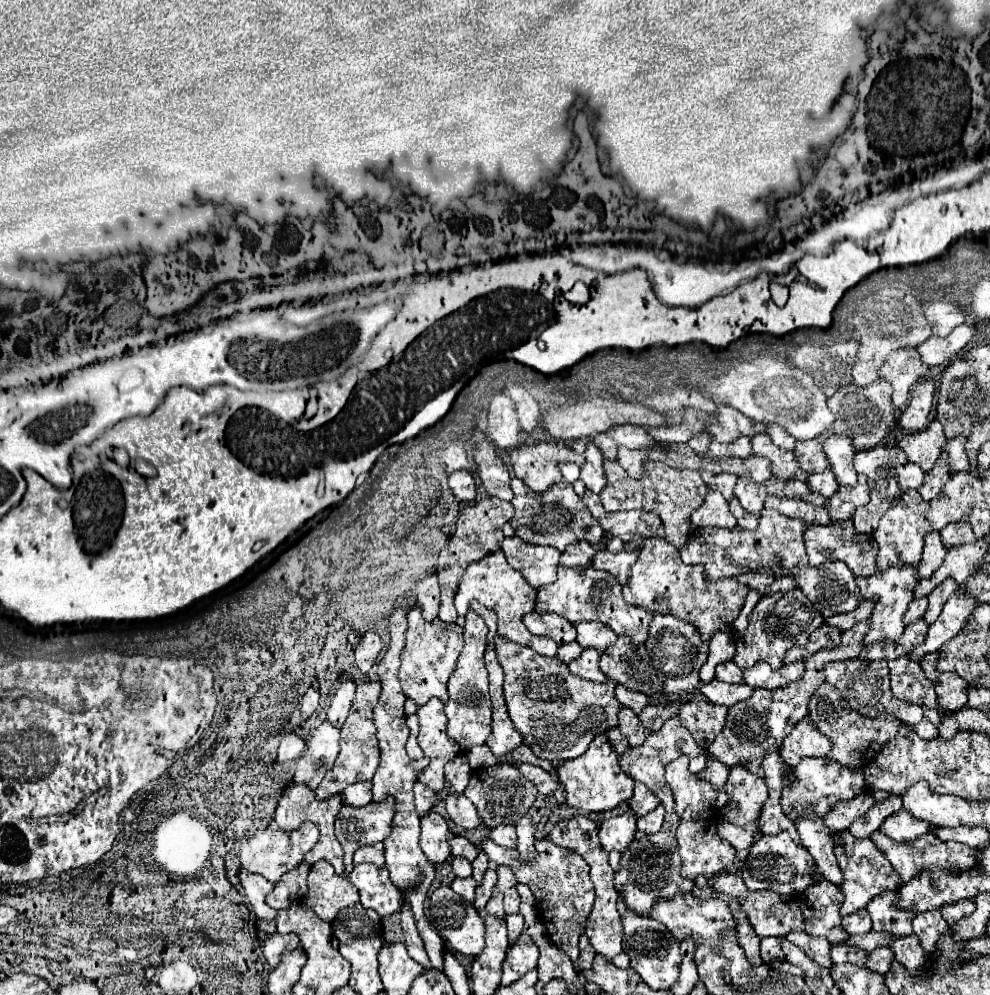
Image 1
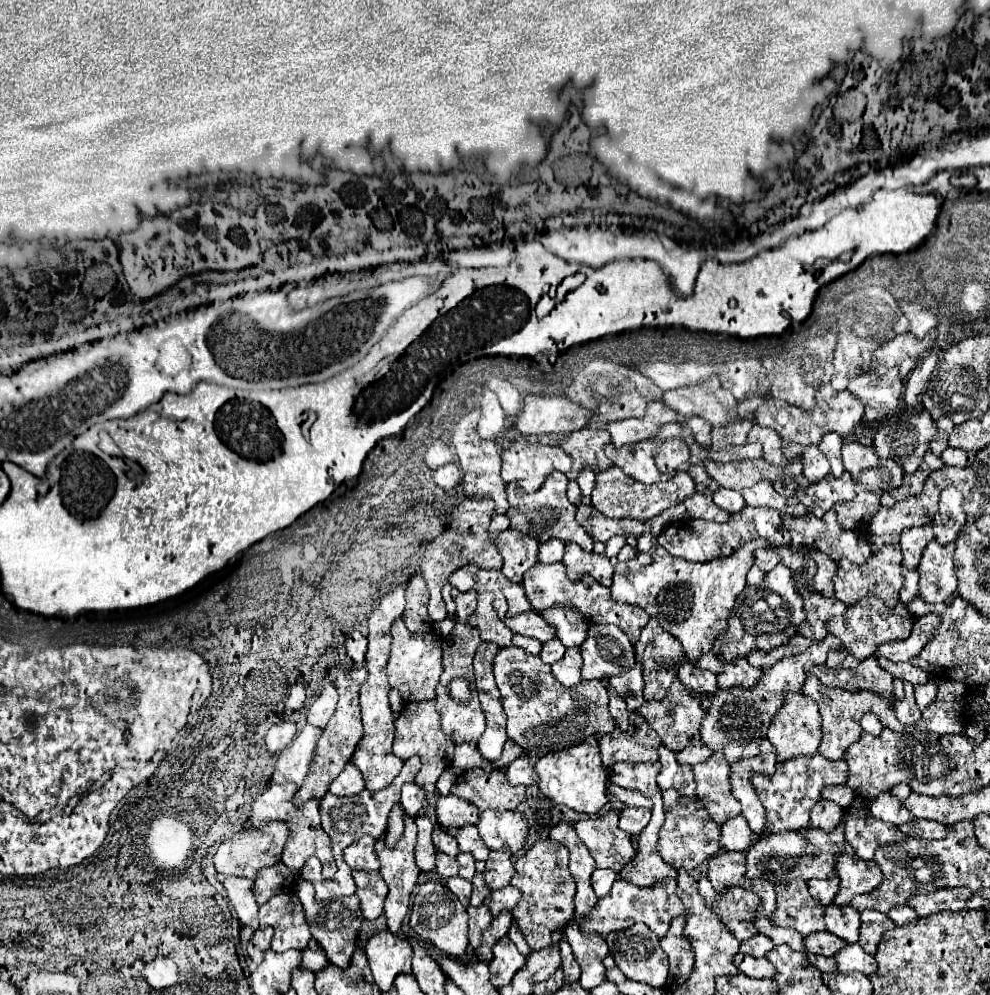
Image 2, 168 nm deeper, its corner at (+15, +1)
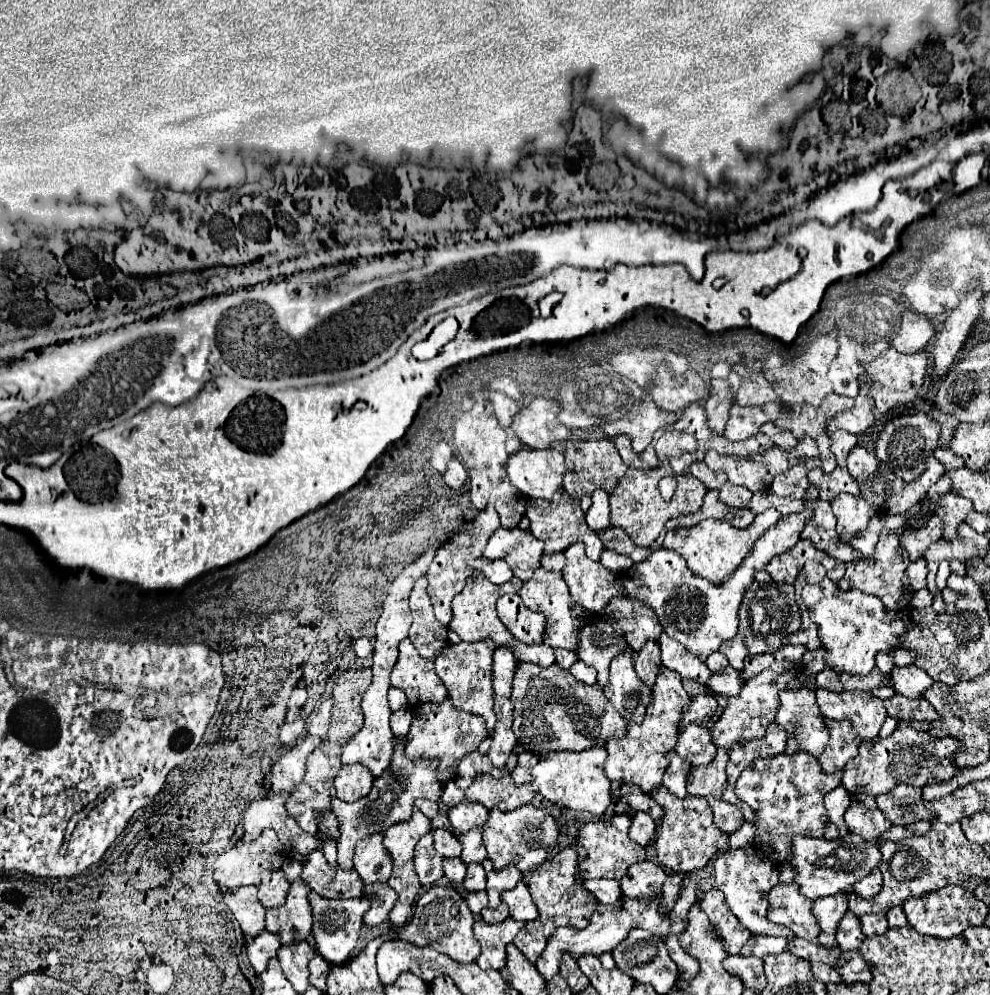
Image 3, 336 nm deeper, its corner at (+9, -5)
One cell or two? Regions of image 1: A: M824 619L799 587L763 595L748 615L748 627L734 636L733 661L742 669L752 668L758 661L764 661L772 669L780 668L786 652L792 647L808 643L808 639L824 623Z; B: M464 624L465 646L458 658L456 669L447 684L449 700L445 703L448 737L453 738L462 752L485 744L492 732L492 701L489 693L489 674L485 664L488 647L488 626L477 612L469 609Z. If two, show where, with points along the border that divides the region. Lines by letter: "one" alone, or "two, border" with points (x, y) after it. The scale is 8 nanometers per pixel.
A: one
B: one

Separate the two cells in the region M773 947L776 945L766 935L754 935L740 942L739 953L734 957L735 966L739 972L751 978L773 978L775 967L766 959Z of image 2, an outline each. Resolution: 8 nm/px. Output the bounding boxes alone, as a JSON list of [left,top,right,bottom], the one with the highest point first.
[[739,934,776,958],[734,952,775,978]]

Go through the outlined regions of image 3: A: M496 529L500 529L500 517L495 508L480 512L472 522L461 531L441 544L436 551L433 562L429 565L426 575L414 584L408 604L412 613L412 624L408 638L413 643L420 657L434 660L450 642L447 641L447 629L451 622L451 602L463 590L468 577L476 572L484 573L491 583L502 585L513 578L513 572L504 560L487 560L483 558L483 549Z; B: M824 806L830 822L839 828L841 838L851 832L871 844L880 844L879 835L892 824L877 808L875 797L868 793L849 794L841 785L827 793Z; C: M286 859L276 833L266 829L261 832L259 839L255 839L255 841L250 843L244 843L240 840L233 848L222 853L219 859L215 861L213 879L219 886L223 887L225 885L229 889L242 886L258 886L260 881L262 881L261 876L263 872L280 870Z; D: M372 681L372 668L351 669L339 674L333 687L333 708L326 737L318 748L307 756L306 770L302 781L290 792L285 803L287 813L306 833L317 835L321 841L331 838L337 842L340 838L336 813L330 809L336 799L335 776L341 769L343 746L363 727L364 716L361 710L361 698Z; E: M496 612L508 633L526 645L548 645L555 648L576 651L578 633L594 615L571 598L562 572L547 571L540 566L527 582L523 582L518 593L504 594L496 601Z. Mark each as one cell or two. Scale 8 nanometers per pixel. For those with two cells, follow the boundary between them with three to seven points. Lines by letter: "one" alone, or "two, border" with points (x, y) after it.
A: two, border (425, 576), (427, 581), (426, 592), (433, 609), (433, 614), (447, 626)
B: two, border (850, 794), (848, 797), (849, 804), (843, 813), (843, 819), (850, 831)
C: one
D: two, border (329, 809), (321, 812), (318, 811), (315, 814), (317, 819), (316, 834)
E: two, border (518, 593), (522, 602), (528, 608), (543, 615), (545, 628), (542, 633), (542, 643)

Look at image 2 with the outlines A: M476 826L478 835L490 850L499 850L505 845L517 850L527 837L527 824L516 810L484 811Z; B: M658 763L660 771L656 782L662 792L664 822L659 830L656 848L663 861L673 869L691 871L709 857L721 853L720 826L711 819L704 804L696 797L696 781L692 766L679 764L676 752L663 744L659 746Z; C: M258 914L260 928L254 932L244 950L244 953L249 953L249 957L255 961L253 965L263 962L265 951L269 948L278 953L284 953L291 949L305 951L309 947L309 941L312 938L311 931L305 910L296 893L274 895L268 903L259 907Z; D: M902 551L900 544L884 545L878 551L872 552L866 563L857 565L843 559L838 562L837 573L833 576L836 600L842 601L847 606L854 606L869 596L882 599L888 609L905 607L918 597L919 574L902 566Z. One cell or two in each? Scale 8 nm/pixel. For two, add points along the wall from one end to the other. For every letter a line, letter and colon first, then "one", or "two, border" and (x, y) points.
A: one
B: two, border (662, 792), (672, 788), (682, 795), (695, 796)
C: two, border (259, 928), (265, 926), (272, 928), (273, 935), (270, 947)
D: two, border (902, 566), (903, 583), (898, 593), (899, 606)

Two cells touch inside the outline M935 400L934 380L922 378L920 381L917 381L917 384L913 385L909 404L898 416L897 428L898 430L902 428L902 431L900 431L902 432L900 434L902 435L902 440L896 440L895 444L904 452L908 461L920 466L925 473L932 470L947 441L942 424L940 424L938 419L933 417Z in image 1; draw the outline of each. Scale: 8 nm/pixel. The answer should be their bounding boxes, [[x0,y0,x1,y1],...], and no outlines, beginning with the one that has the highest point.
[[898,378,935,433],[895,417,947,473]]

